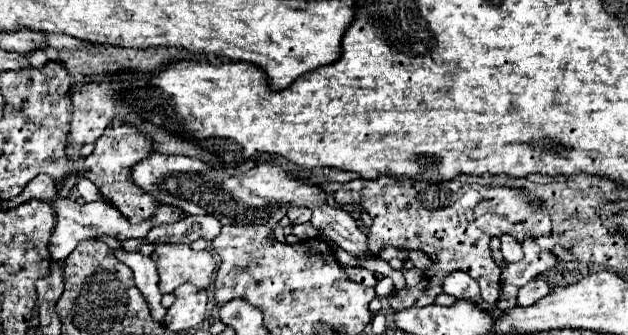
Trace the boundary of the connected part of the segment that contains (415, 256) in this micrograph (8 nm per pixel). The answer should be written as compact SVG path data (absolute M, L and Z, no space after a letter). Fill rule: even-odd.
M408 251L408 257L414 263L414 267L420 271L428 271L432 267L432 259L422 251Z

